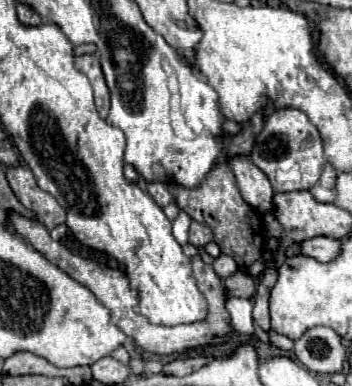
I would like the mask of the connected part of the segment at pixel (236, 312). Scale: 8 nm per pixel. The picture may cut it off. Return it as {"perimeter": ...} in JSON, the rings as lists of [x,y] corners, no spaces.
{"perimeter":[[[230,297],[226,301],[226,309],[232,317],[232,325],[238,333],[250,335],[254,331],[254,323],[252,323],[252,307],[254,303],[250,299],[238,299],[238,297]]]}

